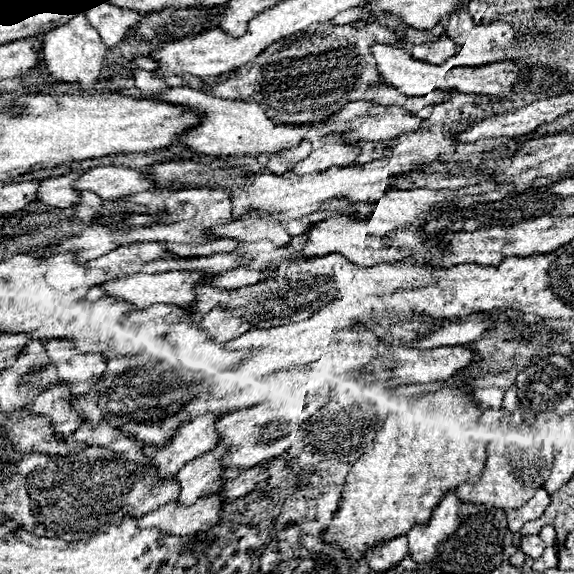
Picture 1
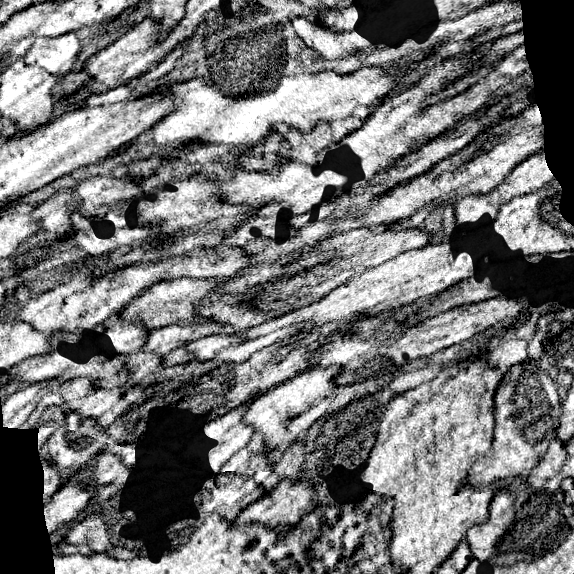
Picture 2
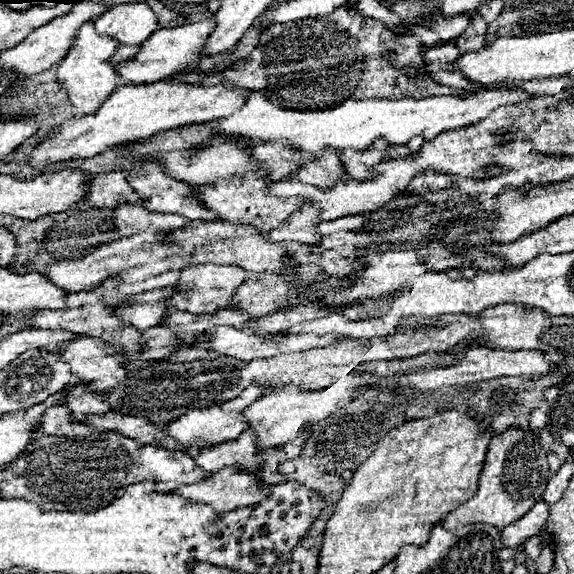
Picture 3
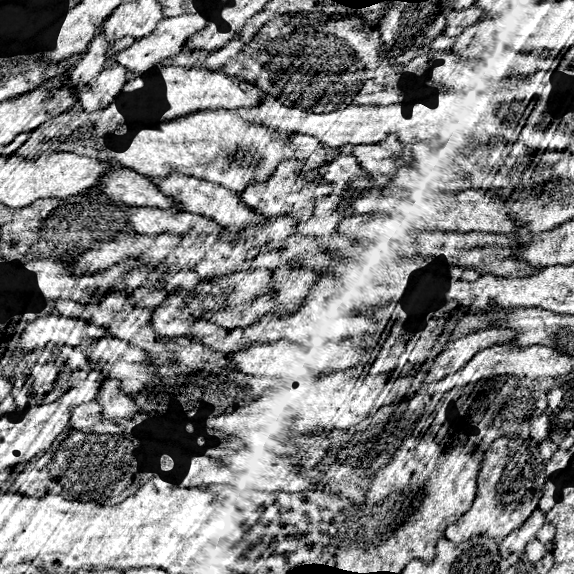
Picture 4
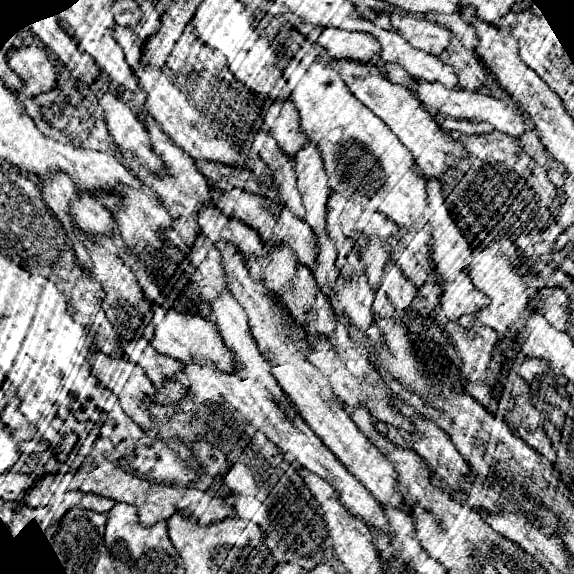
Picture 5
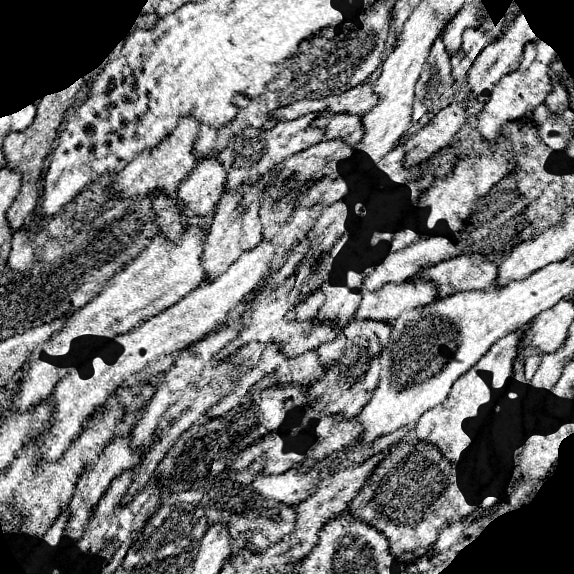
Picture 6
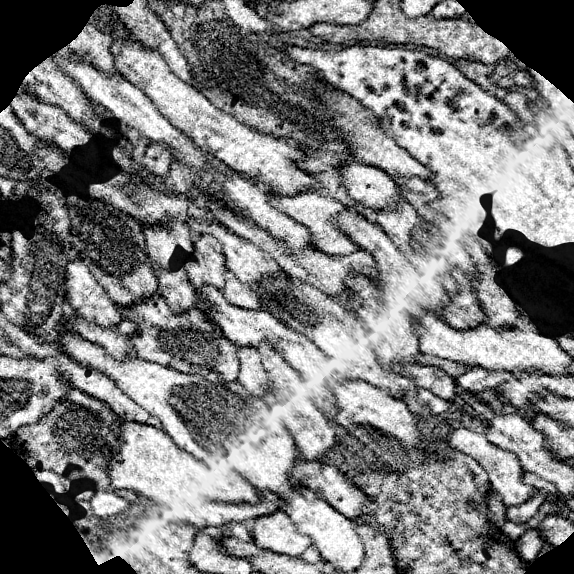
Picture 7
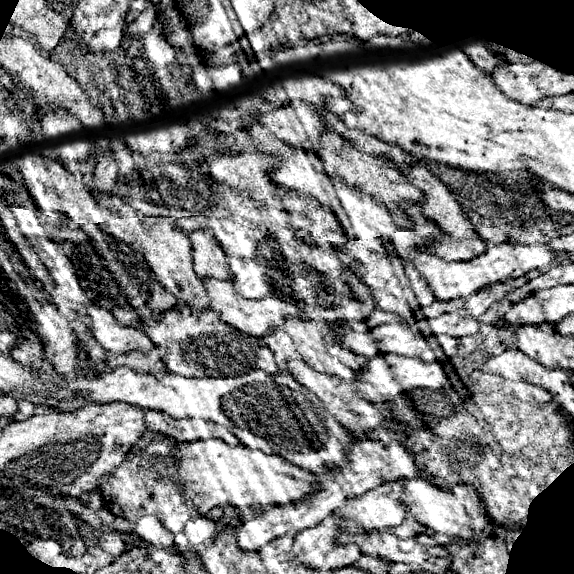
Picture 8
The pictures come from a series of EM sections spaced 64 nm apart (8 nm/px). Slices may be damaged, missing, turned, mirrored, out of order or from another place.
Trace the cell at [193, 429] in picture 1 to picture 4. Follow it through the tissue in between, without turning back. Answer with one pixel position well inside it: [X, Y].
[253, 427]

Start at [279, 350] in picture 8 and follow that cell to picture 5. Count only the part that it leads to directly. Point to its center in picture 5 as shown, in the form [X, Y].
[312, 182]

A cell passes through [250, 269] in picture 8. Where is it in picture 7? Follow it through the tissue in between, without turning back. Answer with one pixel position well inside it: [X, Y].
[237, 293]

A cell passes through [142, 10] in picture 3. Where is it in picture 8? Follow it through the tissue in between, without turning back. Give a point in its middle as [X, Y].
[316, 546]

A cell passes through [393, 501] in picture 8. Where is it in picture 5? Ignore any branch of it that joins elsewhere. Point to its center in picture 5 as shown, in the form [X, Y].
[360, 48]

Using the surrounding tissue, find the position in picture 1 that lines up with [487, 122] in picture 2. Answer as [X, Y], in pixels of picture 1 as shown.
[527, 168]

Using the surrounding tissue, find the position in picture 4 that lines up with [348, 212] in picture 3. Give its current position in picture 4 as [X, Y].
[352, 199]

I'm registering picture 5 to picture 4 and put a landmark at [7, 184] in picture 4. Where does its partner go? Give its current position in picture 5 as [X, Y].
[211, 16]

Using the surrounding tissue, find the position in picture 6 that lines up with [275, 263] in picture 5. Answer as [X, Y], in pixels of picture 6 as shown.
[328, 254]

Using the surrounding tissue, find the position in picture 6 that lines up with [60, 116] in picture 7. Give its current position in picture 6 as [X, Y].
[74, 501]

